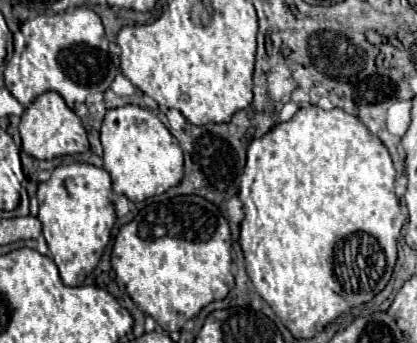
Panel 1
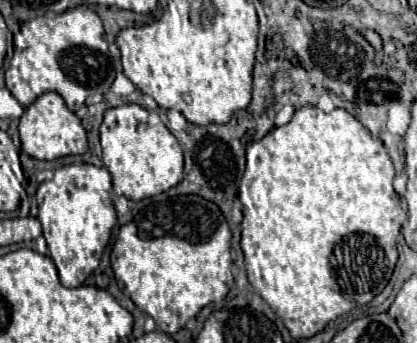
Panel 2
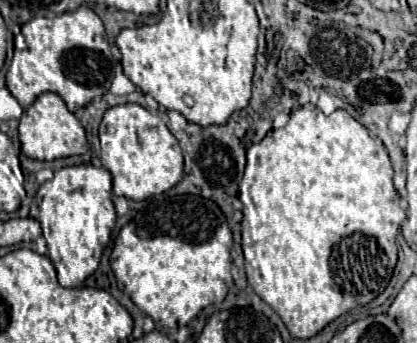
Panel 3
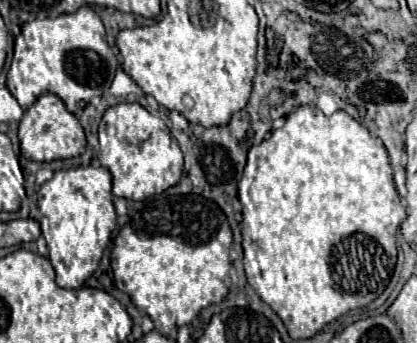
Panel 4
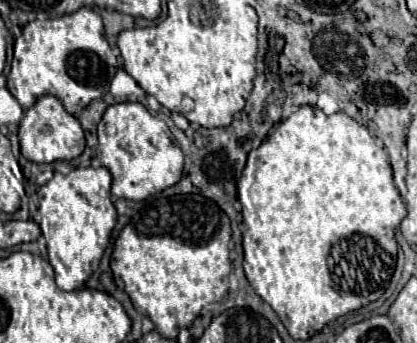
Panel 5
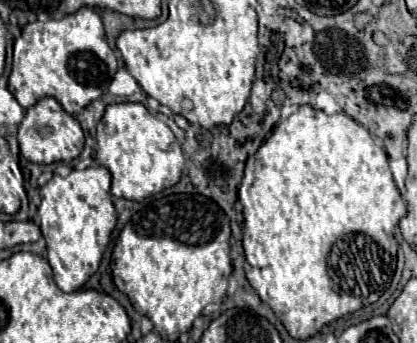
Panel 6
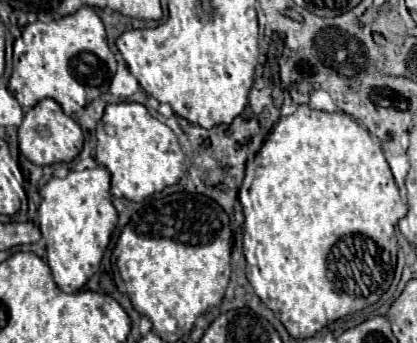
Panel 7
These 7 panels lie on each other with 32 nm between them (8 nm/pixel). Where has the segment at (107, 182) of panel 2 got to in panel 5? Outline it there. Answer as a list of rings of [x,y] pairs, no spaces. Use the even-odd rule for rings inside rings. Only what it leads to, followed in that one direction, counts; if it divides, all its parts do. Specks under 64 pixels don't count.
[[[88,166],[88,168],[74,168],[68,176],[62,176],[56,172],[54,178],[38,190],[38,196],[40,196],[39,212],[42,216],[40,229],[42,236],[46,238],[46,244],[48,244],[48,260],[54,268],[56,284],[66,292],[78,290],[86,284],[86,280],[98,268],[100,258],[104,254],[104,248],[110,242],[110,234],[116,226],[116,208],[112,204],[110,180],[112,180],[112,176],[104,166],[100,166],[100,168]]]

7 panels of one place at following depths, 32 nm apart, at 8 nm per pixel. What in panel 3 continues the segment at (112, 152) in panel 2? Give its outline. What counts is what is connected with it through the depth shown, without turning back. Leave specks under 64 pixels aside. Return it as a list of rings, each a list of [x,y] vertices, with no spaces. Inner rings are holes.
[[[120,104],[106,110],[100,122],[100,162],[112,174],[112,192],[128,200],[146,200],[182,180],[184,158],[178,140],[160,120],[140,104]]]

